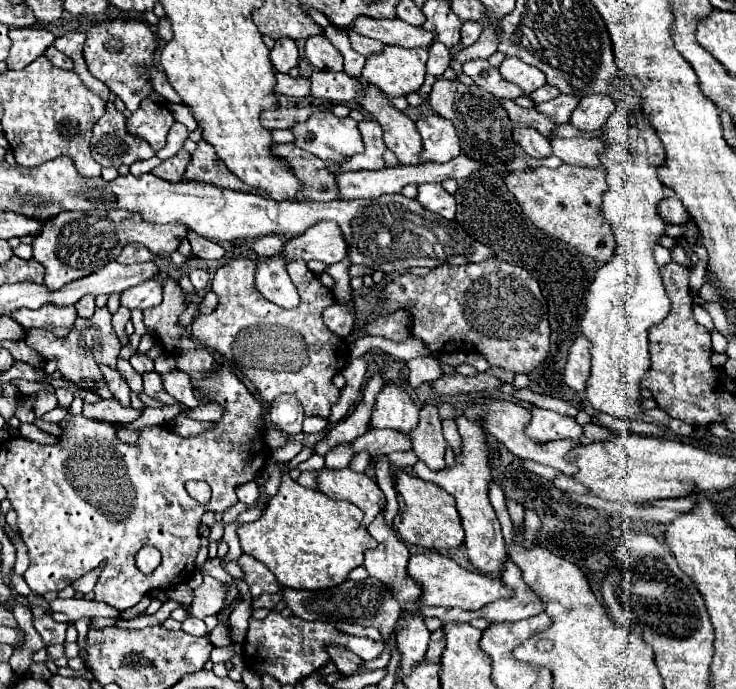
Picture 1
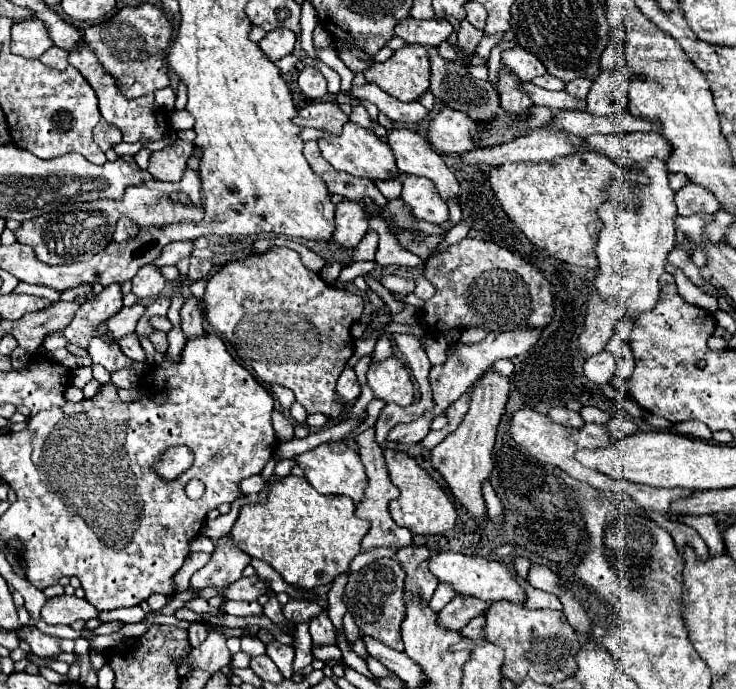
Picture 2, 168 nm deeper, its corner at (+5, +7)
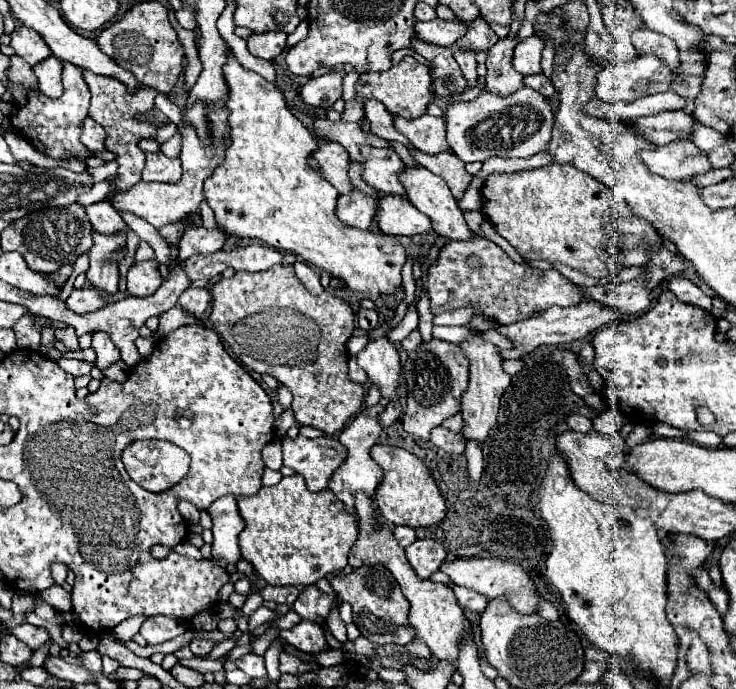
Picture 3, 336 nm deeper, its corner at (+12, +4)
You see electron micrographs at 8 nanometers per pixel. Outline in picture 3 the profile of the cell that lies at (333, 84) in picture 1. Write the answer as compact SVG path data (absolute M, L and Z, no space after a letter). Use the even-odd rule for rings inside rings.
M422 114L420 118L402 118L392 116L394 128L404 134L412 146L416 146L422 152L438 154L438 152L450 152L450 146L446 142L446 126L444 118L434 118L428 114Z

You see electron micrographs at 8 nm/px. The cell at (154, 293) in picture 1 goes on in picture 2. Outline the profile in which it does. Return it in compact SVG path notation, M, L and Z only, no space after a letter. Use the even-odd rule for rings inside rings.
M153 265L141 267L137 271L137 275L133 277L133 293L139 299L157 297L163 291L163 287L165 287L165 277Z

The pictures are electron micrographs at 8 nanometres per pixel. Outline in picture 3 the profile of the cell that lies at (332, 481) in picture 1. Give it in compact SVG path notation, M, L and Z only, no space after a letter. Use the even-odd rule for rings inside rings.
M294 438L282 440L284 466L292 468L296 474L304 476L310 492L320 492L328 488L332 474L344 464L346 448L332 438Z

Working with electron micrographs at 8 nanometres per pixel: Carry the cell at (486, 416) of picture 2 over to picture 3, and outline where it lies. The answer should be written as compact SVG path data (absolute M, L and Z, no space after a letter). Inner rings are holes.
M472 336L460 346L466 358L470 360L470 384L468 384L468 390L462 394L464 426L460 430L460 436L466 442L484 442L490 428L496 424L498 410L500 410L500 398L510 384L510 376L502 368L502 358L498 356L498 348L490 344L488 340L482 340L480 336Z

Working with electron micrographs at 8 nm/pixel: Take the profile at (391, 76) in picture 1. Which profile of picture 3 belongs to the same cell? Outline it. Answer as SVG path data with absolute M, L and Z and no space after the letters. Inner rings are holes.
M404 56L398 66L392 66L392 70L364 72L356 82L356 92L358 92L356 100L345 102L342 120L352 120L352 122L362 120L362 106L364 106L364 100L368 100L368 98L380 100L390 114L400 114L404 118L418 118L426 112L426 106L432 98L430 68L420 64L414 56Z

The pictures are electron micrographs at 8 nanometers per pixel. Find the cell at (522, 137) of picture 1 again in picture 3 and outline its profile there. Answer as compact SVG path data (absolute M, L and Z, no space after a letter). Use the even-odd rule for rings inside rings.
M504 38L498 40L496 46L488 52L486 60L486 90L490 94L514 94L516 90L524 88L522 76L512 68L512 54L518 40Z

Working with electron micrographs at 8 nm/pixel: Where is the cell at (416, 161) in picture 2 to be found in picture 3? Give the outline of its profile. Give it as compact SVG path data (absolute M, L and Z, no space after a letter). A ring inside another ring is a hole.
M404 164L404 174L400 174L400 182L404 182L404 188L408 190L408 200L424 214L428 214L428 218L432 220L432 230L436 234L442 234L450 240L470 240L472 232L466 226L466 220L462 216L462 210L458 208L448 184L444 182L444 178L432 174L428 168L422 168L420 164L416 166L408 166Z

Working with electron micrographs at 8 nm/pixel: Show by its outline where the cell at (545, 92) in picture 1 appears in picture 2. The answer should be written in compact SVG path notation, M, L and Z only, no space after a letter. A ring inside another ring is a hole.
M545 73L543 77L533 79L533 83L549 91L559 91L559 89L563 89L563 87L565 87L565 83L563 83L563 81L557 79L557 77L553 77L553 75L549 75L549 73Z

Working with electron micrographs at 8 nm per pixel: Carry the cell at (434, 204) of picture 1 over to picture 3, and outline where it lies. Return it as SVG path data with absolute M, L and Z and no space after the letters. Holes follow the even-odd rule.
M388 194L380 200L380 216L378 226L384 234L424 234L432 228L432 220L426 214L420 214L412 202L404 202L404 198L396 198Z

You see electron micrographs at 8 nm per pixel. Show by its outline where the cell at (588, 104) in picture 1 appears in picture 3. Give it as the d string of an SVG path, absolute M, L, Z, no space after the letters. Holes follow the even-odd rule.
M644 54L638 56L632 62L612 62L608 64L598 76L596 76L596 86L594 86L594 96L604 102L634 102L636 98L650 96L656 92L666 92L670 88L672 74L668 66L664 66L654 54Z

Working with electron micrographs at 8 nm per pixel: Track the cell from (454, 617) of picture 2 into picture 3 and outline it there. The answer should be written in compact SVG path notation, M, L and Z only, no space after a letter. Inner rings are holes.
M452 586L452 590L454 590L454 594L456 594L458 606L464 608L464 610L470 610L470 612L478 612L478 614L480 614L480 612L486 608L486 604L488 604L488 598L484 598L484 596L478 594L478 592L472 592L472 590L468 590L468 588Z

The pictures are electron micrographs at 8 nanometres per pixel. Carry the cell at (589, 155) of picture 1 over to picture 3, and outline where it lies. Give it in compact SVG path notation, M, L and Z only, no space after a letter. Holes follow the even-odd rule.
M672 142L668 146L648 148L640 152L640 158L652 174L674 180L702 174L712 168L708 156L692 142Z

